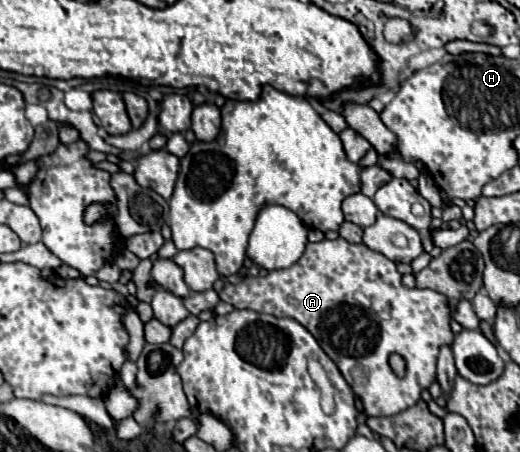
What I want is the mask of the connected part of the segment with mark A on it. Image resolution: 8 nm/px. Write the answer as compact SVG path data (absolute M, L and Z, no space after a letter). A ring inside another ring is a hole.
M343 238L307 244L305 254L297 264L285 270L273 270L267 276L247 276L239 284L227 284L219 296L239 310L255 310L277 318L287 316L309 328L325 354L337 364L343 378L351 384L353 392L363 400L367 416L393 416L413 406L421 398L421 390L427 390L437 380L435 360L441 346L453 346L455 338L449 328L451 312L445 296L433 290L405 288L395 262L363 244L349 244ZM391 354L399 354L405 360L403 378L395 376L389 364Z

